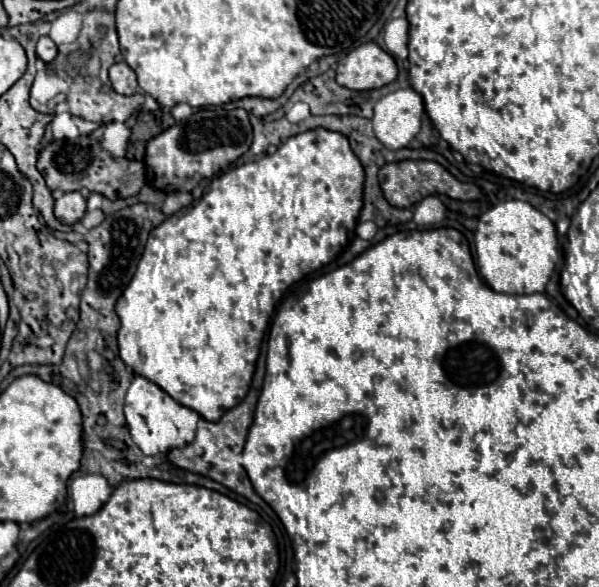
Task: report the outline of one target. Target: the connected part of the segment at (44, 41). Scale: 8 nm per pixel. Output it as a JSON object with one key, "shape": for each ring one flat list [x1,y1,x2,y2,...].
{"shape":[[41,37,39,41,37,41,37,57,41,59,41,61,45,61,45,63,51,63,55,57,57,57,57,45,53,43,53,39,51,37]]}

